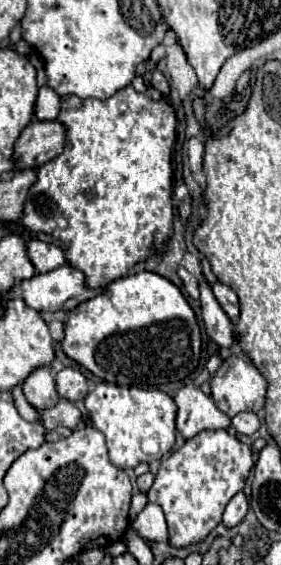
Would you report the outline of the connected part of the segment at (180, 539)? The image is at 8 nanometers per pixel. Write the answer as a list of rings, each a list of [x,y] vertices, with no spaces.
[[[228,430],[200,432],[166,458],[148,490],[148,500],[164,508],[170,542],[180,548],[204,540],[220,524],[228,500],[244,488],[252,466],[254,458],[250,446]]]

